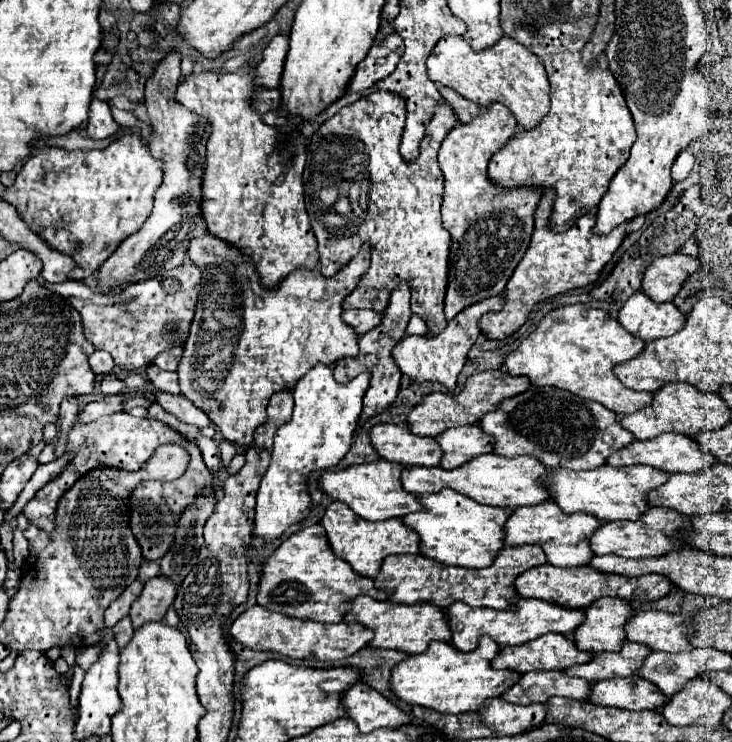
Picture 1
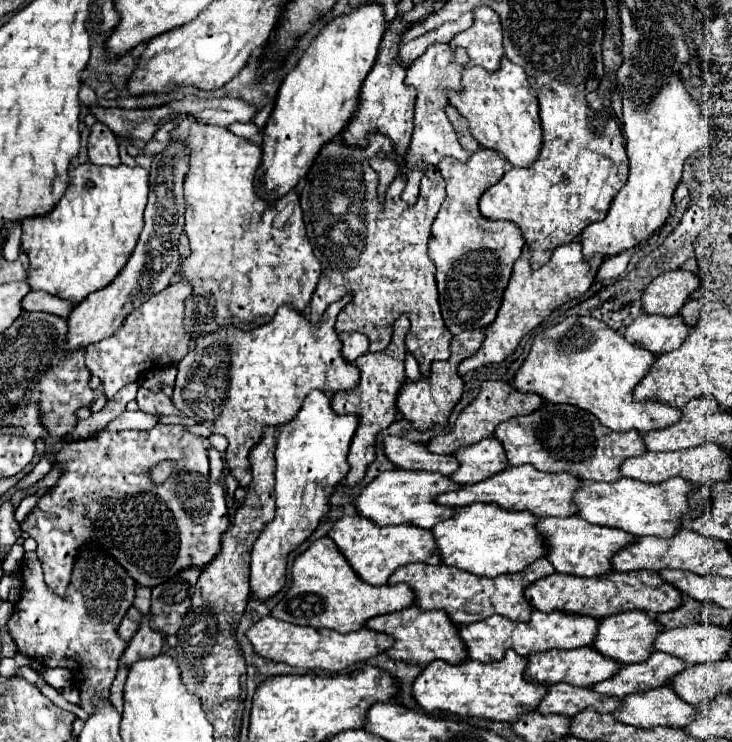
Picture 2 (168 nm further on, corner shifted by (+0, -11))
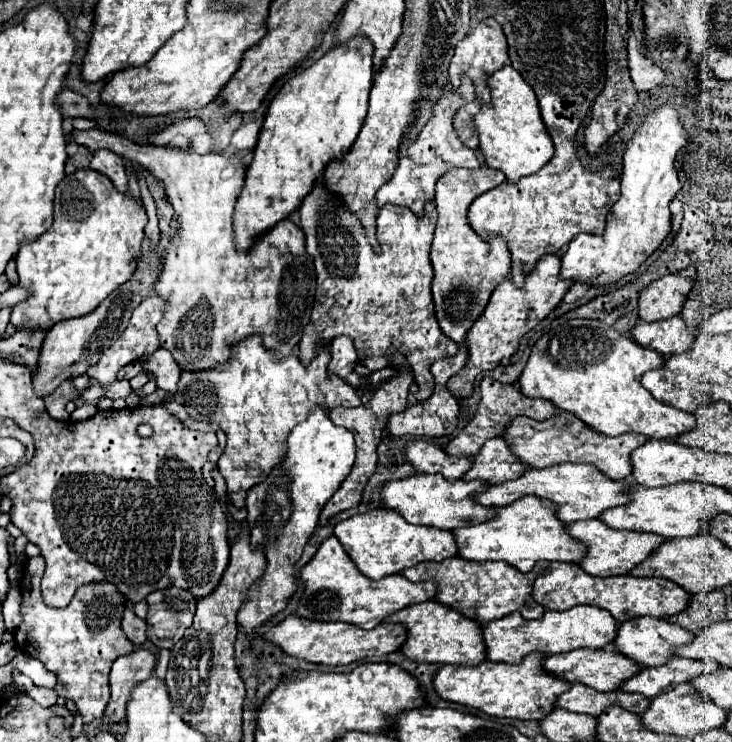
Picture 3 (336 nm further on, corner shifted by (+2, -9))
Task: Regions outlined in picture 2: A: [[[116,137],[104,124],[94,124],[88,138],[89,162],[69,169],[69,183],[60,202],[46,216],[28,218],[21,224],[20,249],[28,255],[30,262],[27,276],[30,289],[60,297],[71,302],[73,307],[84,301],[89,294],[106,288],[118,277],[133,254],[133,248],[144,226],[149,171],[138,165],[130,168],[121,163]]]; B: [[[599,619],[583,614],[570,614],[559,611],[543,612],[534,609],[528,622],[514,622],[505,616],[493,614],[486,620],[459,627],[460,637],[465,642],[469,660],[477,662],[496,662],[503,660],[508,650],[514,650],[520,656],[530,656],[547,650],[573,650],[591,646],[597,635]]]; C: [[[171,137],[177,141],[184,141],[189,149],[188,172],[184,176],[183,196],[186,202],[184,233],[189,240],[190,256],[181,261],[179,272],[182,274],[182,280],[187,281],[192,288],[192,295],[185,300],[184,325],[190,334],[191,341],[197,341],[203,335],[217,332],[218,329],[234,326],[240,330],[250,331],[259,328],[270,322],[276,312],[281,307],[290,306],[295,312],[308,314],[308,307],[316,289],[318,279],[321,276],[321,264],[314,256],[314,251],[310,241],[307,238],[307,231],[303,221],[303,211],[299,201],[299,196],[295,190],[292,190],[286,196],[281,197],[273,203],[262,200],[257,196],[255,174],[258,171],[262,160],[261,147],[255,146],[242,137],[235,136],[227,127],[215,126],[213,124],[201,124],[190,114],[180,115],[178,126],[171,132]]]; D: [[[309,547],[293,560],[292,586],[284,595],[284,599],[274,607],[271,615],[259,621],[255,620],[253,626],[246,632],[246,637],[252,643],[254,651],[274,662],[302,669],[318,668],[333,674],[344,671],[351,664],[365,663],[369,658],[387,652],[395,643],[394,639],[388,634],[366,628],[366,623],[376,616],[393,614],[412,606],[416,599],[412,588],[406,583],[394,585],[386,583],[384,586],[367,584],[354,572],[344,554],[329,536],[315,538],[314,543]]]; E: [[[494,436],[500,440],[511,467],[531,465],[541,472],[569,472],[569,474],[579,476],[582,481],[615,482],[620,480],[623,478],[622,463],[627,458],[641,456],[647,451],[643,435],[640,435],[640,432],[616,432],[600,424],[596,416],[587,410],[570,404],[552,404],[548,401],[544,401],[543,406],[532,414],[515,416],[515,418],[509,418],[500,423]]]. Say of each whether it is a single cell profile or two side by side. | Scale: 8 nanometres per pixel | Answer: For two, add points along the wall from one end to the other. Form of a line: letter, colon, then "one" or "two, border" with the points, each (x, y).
A: two, border (88, 162), (112, 166), (116, 166), (120, 162)
B: one
C: one
D: two, border (271, 615), (296, 624), (335, 629), (339, 632), (355, 631), (364, 627)
E: one

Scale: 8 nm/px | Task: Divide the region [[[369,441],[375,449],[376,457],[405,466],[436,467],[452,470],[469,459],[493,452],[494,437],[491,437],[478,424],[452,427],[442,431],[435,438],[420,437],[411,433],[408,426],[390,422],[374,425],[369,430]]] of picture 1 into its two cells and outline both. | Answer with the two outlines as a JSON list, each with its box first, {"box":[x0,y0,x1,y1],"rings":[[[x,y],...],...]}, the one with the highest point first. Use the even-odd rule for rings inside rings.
[{"box":[369,424,442,467],"rings":[[[376,424],[369,430],[369,441],[376,457],[400,465],[436,467],[442,458],[435,438],[414,435],[406,425]]]},{"box":[435,424,494,470],"rings":[[[478,424],[452,427],[435,437],[442,451],[440,467],[452,470],[469,459],[493,452],[494,437],[491,437]]]}]

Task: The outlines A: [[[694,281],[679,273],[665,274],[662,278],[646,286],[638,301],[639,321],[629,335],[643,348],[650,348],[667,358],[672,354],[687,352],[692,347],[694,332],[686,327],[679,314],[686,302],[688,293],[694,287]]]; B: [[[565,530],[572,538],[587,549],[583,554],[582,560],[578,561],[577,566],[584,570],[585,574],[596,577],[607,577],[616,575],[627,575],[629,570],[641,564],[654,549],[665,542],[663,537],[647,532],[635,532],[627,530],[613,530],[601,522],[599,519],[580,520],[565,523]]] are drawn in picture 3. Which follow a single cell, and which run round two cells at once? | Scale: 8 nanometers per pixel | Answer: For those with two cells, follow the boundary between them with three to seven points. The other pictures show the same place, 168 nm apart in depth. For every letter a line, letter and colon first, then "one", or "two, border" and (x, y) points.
A: two, border (678, 315), (653, 321), (639, 319)
B: one

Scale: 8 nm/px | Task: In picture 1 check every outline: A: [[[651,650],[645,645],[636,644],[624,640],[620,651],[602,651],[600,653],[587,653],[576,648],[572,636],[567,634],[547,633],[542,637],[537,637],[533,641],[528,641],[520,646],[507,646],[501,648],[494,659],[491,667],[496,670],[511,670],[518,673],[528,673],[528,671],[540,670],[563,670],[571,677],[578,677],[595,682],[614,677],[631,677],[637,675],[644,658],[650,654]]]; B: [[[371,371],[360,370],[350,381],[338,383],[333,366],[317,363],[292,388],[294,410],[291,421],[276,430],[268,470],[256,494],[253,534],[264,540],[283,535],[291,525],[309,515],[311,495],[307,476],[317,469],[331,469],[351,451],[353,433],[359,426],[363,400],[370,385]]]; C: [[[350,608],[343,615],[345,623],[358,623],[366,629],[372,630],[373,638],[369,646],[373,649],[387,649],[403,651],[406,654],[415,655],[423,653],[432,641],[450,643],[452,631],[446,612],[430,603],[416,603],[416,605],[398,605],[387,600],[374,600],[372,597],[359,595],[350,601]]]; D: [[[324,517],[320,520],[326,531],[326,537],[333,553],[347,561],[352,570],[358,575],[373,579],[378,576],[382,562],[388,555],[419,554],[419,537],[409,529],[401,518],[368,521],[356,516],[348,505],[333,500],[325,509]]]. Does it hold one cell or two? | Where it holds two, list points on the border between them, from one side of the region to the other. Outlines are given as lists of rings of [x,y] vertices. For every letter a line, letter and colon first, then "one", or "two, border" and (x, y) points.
A: two, border (592, 653), (585, 662), (568, 666), (563, 670)
B: one
C: one
D: one

